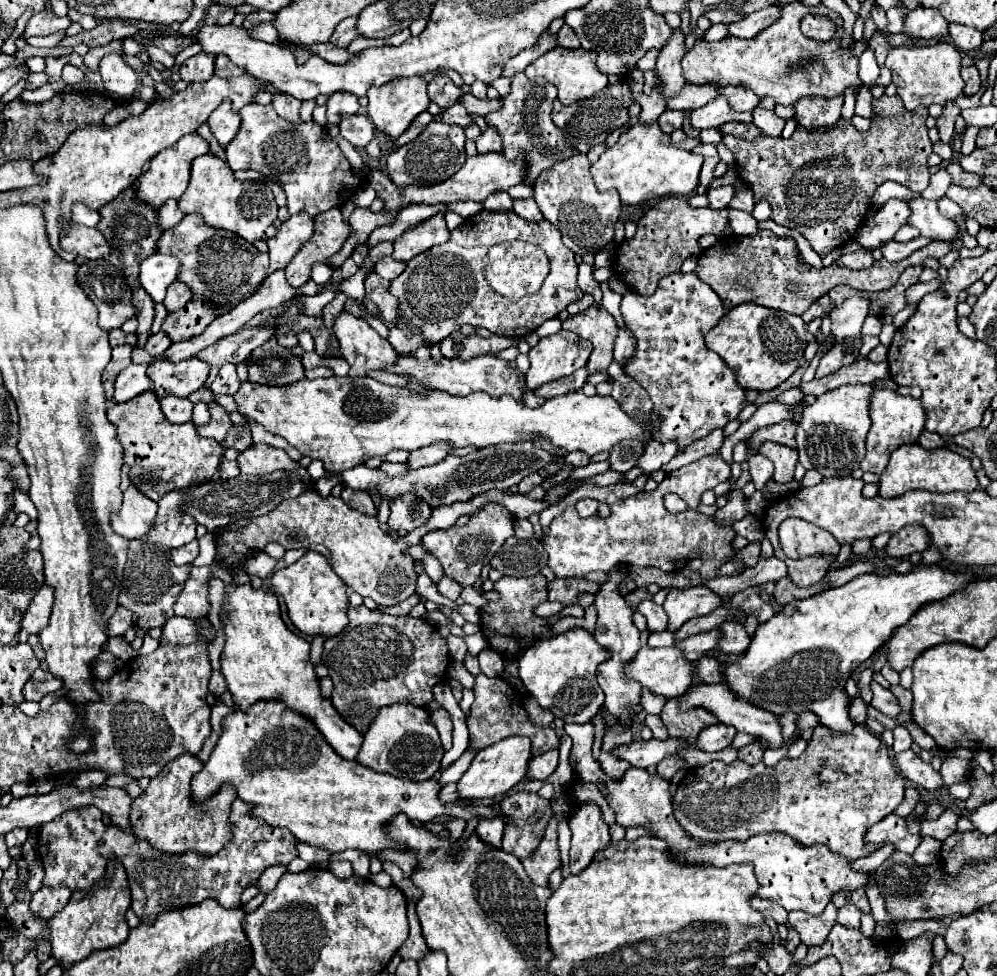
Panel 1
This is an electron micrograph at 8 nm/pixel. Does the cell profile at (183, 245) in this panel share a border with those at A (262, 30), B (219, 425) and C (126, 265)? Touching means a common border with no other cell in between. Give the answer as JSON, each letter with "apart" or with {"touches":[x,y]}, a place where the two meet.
{"A":"apart","B":"apart","C":{"touches":[157,241]}}

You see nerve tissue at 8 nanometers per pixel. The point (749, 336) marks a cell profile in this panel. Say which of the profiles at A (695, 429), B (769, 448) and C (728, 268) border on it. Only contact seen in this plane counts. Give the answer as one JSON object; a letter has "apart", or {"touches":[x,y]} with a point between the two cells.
{"A":{"touches":[720,356]},"B":"apart","C":{"touches":[766,307]}}

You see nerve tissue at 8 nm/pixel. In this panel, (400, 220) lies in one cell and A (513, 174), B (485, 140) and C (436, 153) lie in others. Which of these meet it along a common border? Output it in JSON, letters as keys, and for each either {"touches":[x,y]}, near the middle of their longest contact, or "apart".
{"A":{"touches":[421,203]},"B":"apart","C":"apart"}

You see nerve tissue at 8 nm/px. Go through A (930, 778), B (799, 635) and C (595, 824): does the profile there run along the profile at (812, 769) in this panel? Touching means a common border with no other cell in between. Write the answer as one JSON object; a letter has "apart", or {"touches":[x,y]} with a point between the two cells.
{"A":{"touches":[898,770]},"B":{"touches":[835,731]},"C":"apart"}

